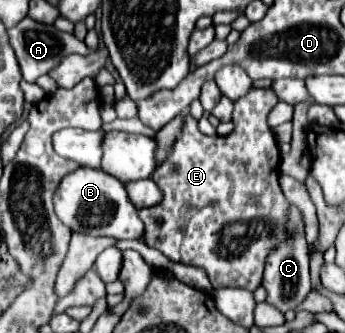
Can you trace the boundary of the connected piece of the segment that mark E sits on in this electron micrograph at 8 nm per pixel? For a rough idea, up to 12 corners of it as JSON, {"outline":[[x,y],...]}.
{"outline":[[251,87],[233,133],[191,115],[153,173],[145,243],[215,289],[261,285],[289,207]]}

